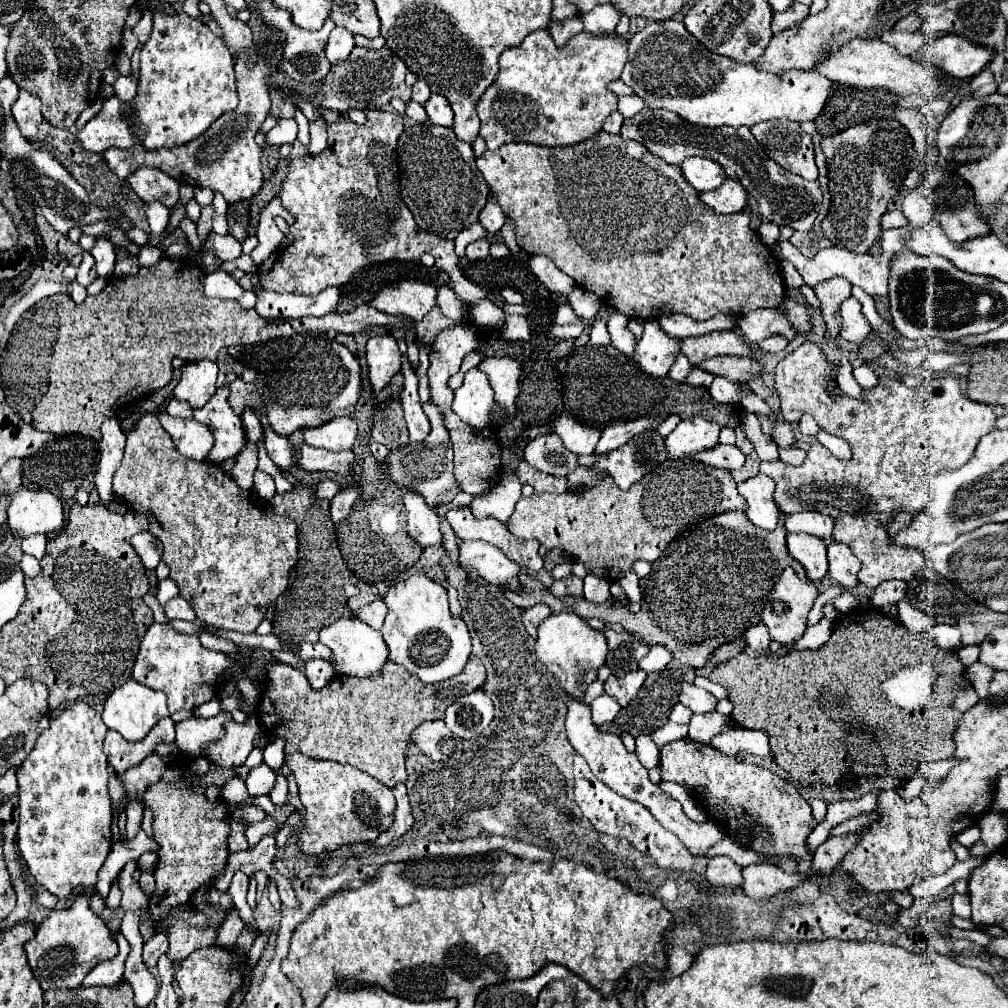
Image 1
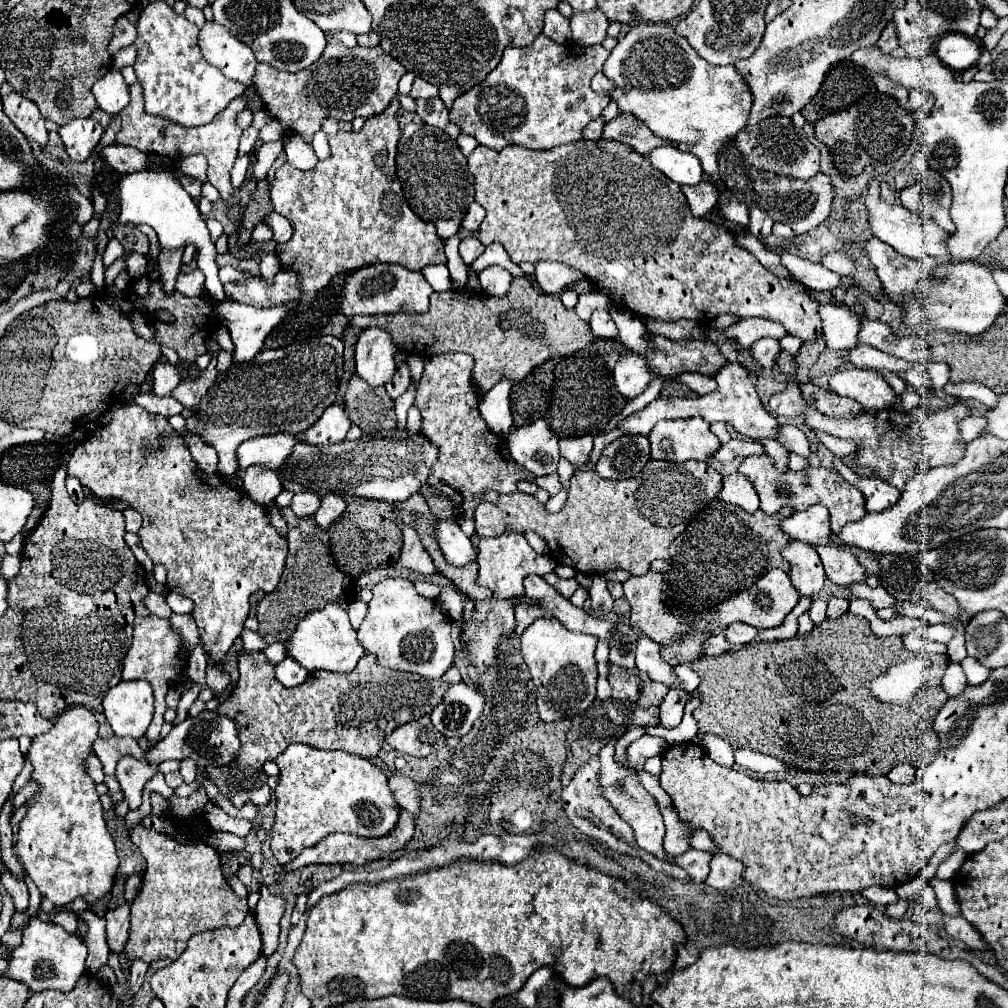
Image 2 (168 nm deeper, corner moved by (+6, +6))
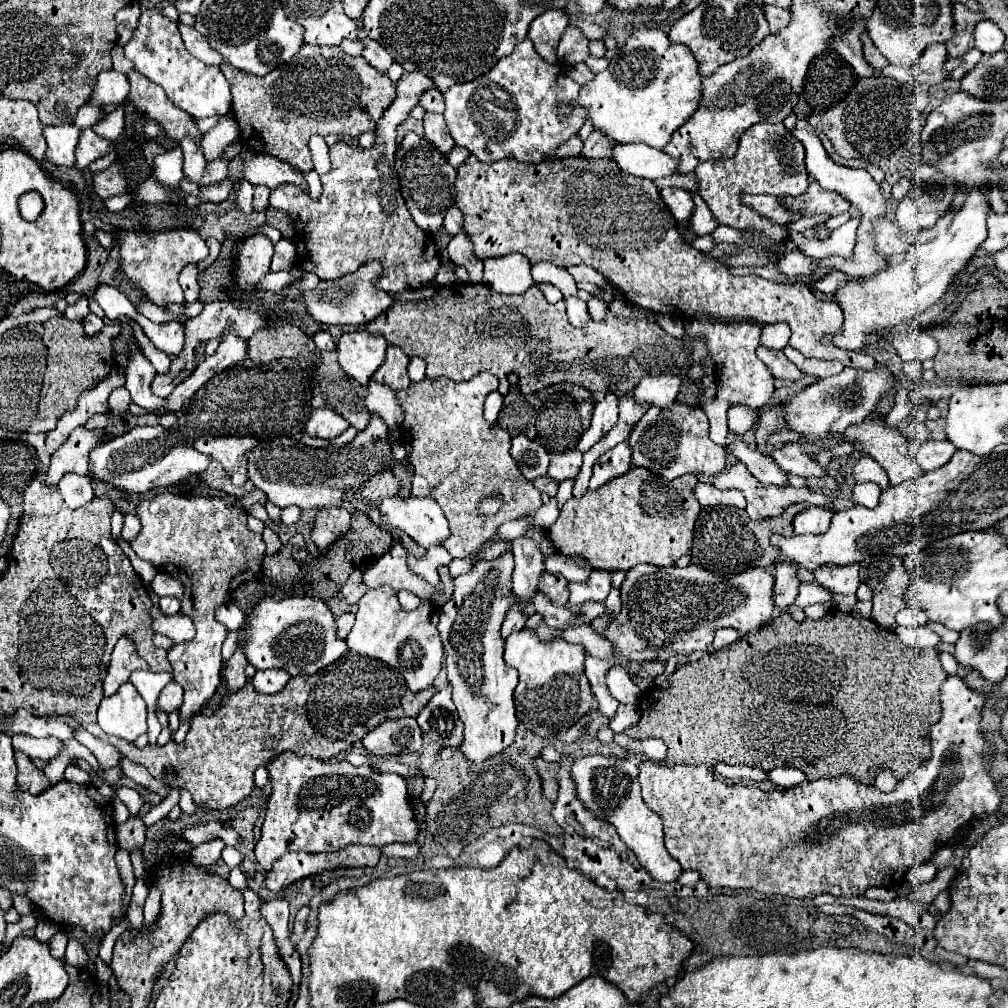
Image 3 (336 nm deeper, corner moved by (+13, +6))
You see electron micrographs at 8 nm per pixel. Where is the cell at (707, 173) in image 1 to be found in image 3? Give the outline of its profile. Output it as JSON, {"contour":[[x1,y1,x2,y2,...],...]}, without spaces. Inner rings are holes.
{"contour":[[646,143,616,145,612,157,622,171,632,173,636,177,660,179,676,173,676,159,672,159,660,149,648,147]]}

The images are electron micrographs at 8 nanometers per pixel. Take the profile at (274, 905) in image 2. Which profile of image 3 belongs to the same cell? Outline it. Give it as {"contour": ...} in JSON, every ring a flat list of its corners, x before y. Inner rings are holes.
{"contour":[[276,897,270,901,264,901,260,905,260,915,262,919,272,927,276,947,280,951,280,959,284,959,284,965,288,967,288,973,292,975,294,987,292,987,292,997,296,997,298,983,300,983,300,955,294,949,294,943,290,941,290,929,288,929,288,899,286,897]]}

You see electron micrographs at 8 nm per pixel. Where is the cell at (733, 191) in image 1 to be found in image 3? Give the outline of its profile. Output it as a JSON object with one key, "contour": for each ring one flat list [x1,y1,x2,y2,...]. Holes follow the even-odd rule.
{"contour":[[664,187,660,191,660,195,678,221,684,221,684,219,688,219,688,215,692,215,692,195,690,195,690,191,678,189,678,187]]}

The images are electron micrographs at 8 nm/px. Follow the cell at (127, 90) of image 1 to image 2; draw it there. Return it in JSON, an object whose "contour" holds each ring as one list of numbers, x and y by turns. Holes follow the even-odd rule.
{"contour":[[117,69,109,71,93,85,93,95,97,99,99,109,109,115,117,115,131,99,129,85,125,83,123,75]]}

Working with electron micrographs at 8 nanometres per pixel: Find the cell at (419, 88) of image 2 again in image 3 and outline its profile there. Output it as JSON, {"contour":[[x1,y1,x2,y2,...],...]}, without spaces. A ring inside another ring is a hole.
{"contour":[[436,87,424,91,424,95,420,95,420,107,424,107,426,111,432,111,432,113,442,113,444,111,442,93]]}

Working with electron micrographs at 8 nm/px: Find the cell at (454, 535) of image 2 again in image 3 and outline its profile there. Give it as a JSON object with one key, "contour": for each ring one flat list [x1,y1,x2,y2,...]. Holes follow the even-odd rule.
{"contour":[[384,499,380,511,384,523,402,529,424,549,438,547,450,535,448,519,444,517,440,505,432,499]]}

